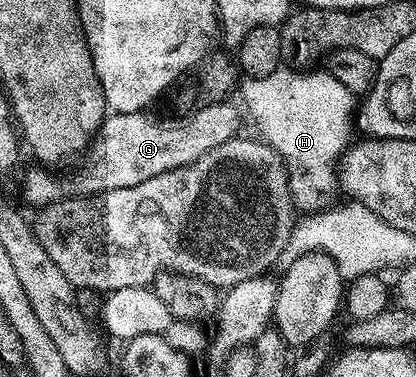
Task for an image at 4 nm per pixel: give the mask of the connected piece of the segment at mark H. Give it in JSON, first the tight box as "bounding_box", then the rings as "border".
{"bounding_box":[241,66,353,214],"border":[[[281,66],[265,78],[248,76],[241,84],[241,104],[249,120],[251,115],[256,133],[287,164],[289,190],[299,214],[320,213],[336,203],[335,195],[341,192],[341,161],[349,147],[347,123],[353,120],[353,93],[326,70],[307,71],[311,70]]]}

